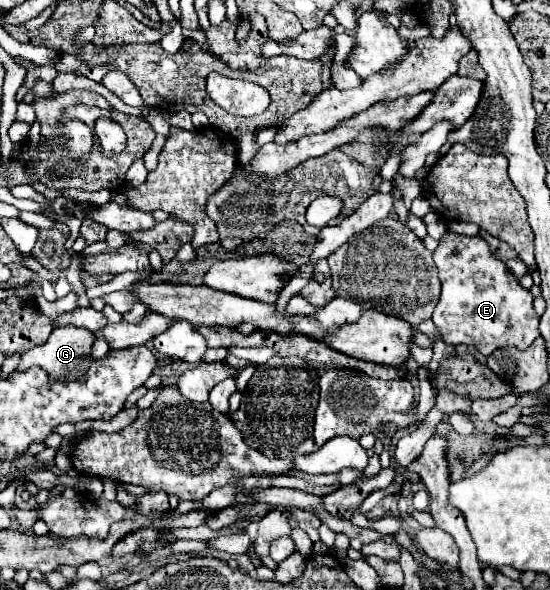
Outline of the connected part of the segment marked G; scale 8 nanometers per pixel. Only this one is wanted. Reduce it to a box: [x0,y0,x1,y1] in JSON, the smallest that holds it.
[17,326,93,380]

